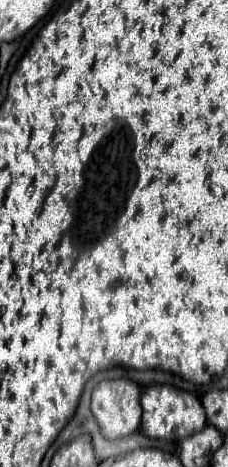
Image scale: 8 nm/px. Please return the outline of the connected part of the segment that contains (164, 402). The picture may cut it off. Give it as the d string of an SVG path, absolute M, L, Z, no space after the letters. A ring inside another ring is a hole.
M150 385L142 391L142 425L140 431L152 439L172 439L180 441L186 435L194 435L206 427L206 413L202 411L202 403L196 395L182 391L174 385Z

